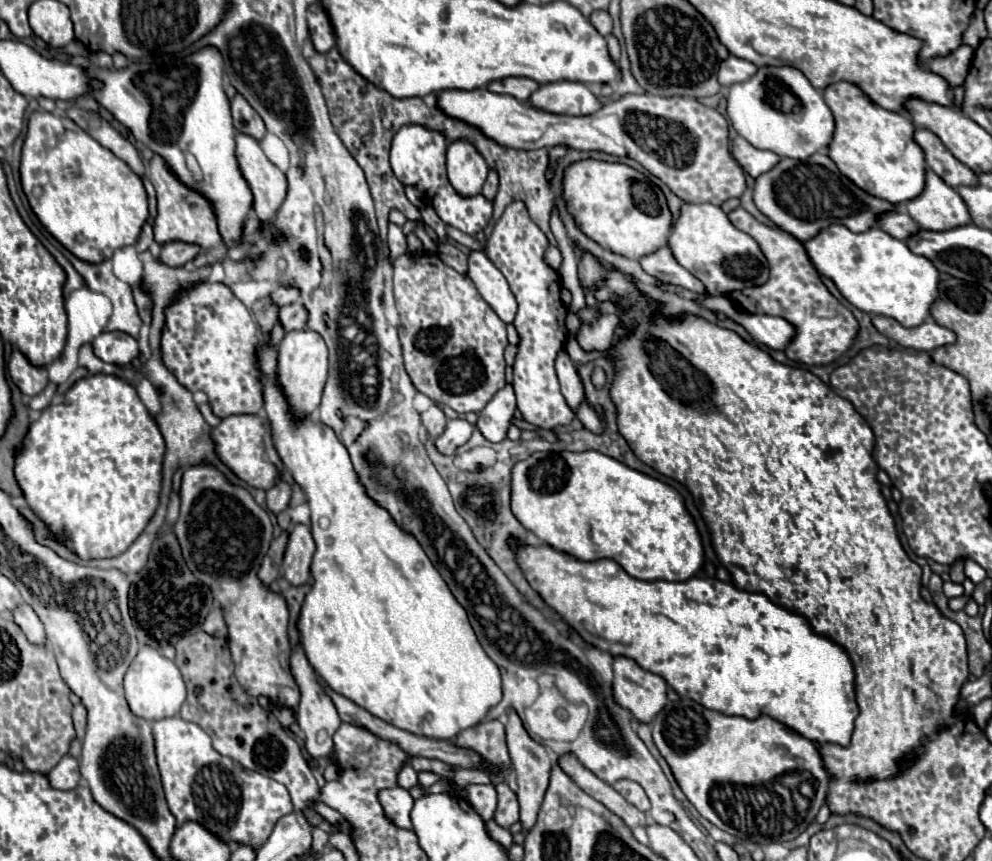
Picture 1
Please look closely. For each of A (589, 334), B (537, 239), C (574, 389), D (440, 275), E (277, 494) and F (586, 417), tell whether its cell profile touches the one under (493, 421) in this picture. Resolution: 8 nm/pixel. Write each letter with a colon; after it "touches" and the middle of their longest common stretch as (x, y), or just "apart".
A: apart
B: touches (514, 393)
C: apart
D: touches (492, 396)
E: apart
F: apart

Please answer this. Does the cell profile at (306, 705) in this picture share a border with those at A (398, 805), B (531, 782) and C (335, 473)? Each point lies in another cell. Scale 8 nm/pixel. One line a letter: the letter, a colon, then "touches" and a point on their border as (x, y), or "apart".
A: apart
B: apart
C: touches (310, 663)

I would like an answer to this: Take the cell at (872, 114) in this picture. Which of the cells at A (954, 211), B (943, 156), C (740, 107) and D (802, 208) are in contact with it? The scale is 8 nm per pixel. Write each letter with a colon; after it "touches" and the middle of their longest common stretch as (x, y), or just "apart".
A: touches (923, 189)
B: touches (920, 148)
C: touches (833, 118)
D: touches (855, 183)

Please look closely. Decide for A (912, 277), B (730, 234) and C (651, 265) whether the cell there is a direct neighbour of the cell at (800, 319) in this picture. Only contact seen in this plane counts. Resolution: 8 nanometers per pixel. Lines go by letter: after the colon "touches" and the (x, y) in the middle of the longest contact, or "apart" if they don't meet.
A: touches (811, 261)
B: touches (760, 249)
C: apart

